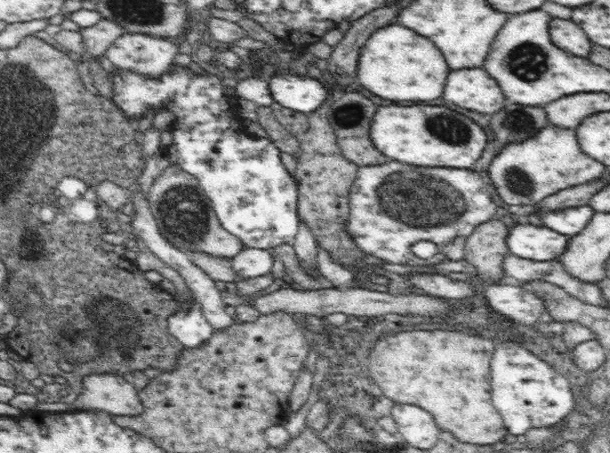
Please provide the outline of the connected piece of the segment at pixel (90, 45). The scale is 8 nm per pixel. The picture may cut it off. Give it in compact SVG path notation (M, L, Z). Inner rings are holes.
M103 19L93 27L79 29L79 33L83 36L84 53L90 53L97 58L105 55L111 43L117 37L127 34L127 30L113 21Z

